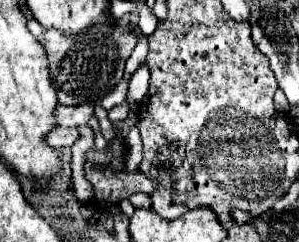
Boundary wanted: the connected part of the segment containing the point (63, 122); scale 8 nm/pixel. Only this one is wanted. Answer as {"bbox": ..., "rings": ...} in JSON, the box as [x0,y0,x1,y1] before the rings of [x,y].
{"bbox":[52,103,94,127],"rings":[[[58,103],[52,115],[56,125],[60,127],[80,127],[80,125],[86,125],[88,119],[94,115],[94,107],[90,103],[76,105],[76,107],[66,107]]]}

